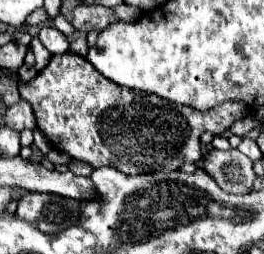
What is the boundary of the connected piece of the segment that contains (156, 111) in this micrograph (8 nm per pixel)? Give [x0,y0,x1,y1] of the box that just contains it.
[20,52,248,174]

